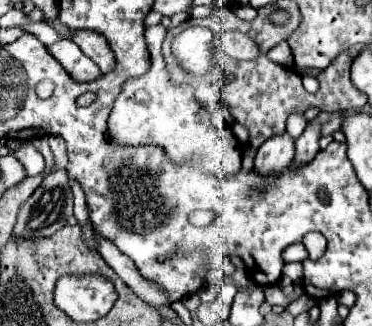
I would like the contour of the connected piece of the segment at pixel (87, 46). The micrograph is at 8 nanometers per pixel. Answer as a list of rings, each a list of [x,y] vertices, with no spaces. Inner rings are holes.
[[[56,17],[54,21],[48,21],[48,25],[54,27],[56,33],[58,33],[62,39],[74,41],[74,43],[82,49],[82,53],[88,55],[88,57],[100,67],[102,73],[112,71],[112,67],[114,67],[114,55],[112,55],[110,45],[108,45],[108,41],[106,41],[104,35],[98,35],[96,31],[88,31],[88,29],[86,29],[86,31],[70,31],[70,29],[66,29],[66,27],[60,23],[58,17]]]

